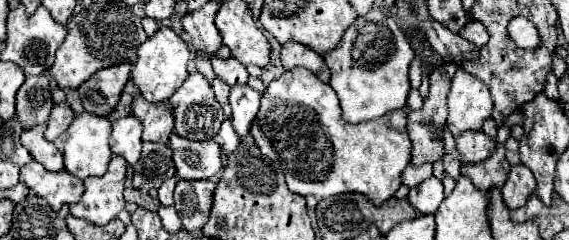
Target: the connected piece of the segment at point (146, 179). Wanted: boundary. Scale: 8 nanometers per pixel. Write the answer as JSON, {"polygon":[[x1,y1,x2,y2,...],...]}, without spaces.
{"polygon":[[144,142,142,156,134,166,134,188,142,192,150,192,152,188,160,188,160,184,176,174,172,162,172,150,166,144]]}

